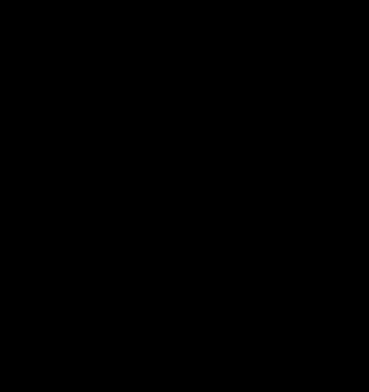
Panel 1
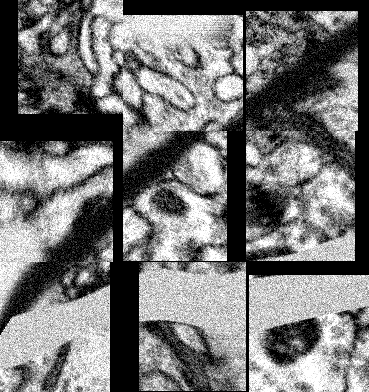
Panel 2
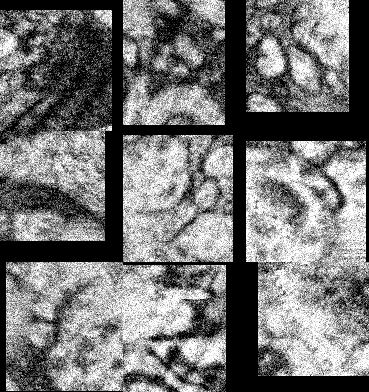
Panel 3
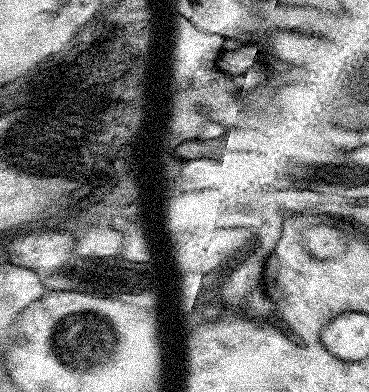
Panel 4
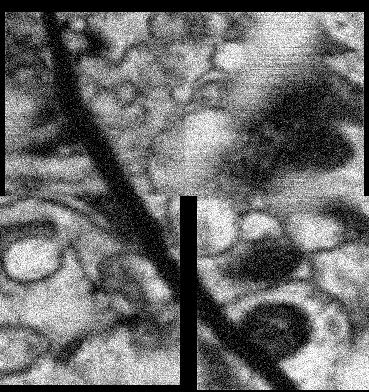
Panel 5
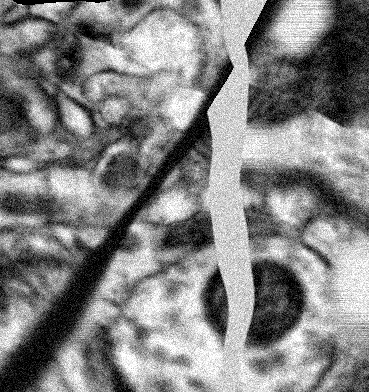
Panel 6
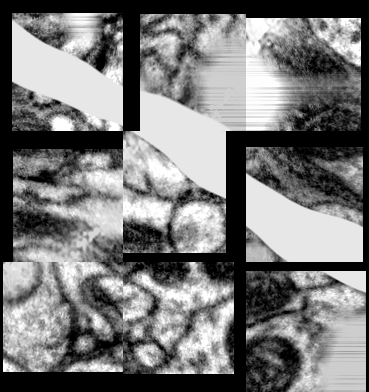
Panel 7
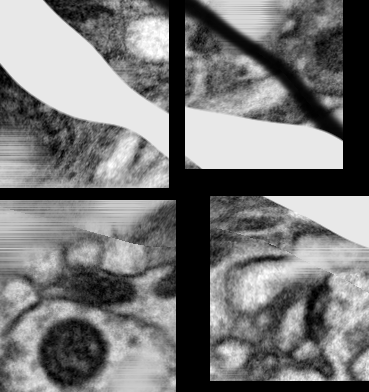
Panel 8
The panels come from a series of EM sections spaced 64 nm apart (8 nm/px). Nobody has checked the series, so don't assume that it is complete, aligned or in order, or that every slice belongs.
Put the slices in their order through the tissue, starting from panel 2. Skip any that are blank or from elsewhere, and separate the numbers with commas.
2, 5, 7, 4, 8, 6, 3

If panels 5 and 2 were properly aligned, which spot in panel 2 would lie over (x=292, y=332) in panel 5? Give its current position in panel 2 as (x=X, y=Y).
(x=301, y=338)

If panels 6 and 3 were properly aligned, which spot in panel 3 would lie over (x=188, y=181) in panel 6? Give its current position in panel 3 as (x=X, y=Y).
(x=345, y=327)

